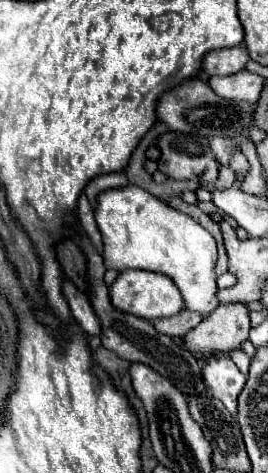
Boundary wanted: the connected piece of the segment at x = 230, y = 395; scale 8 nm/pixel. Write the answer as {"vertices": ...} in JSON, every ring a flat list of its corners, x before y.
{"vertices":[[211,358,203,368,203,384,211,396,219,398,231,416,237,416,237,396,243,390,245,376,231,358]]}

